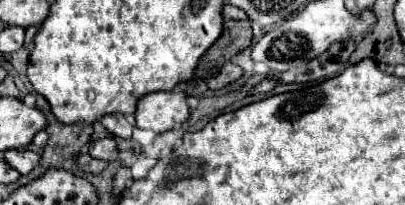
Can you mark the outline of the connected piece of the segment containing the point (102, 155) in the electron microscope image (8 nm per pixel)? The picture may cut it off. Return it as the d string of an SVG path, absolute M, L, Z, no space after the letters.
M111 136L101 138L101 140L95 140L95 142L89 144L89 154L93 158L99 158L99 160L109 160L115 150L117 150L117 142Z

